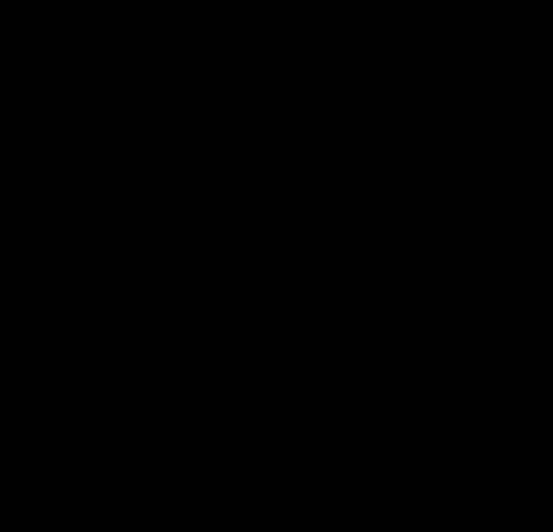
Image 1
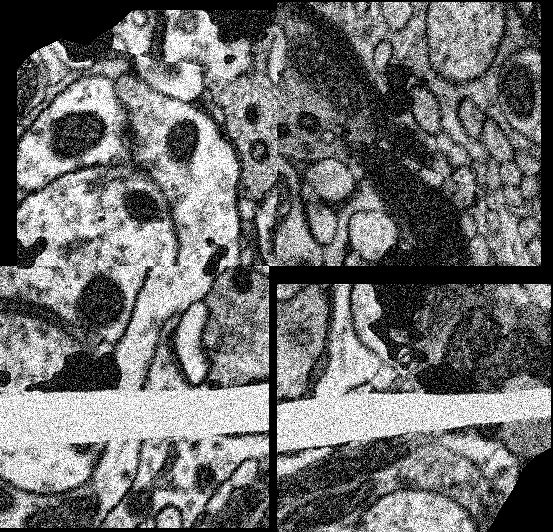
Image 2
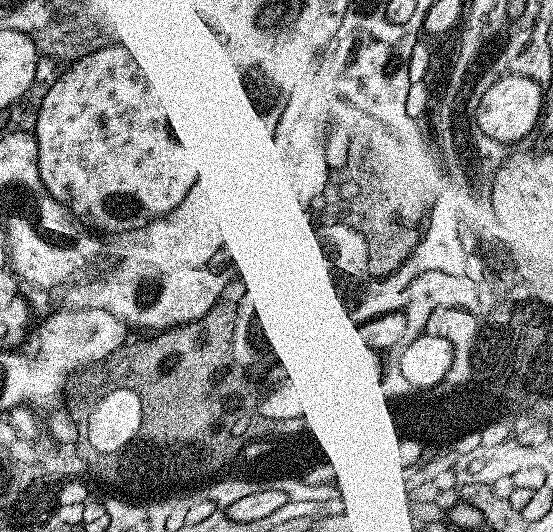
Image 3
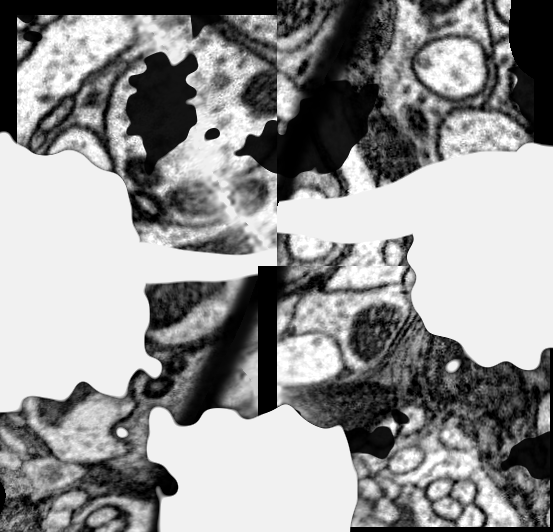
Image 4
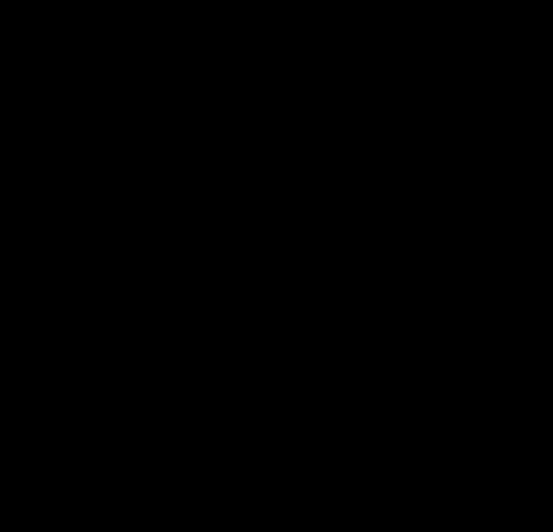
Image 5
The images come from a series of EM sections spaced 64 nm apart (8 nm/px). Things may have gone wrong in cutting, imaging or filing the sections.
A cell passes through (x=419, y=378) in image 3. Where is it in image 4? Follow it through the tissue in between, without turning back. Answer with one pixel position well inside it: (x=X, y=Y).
(x=302, y=362)

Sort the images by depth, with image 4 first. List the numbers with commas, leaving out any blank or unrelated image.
4, 2, 3

